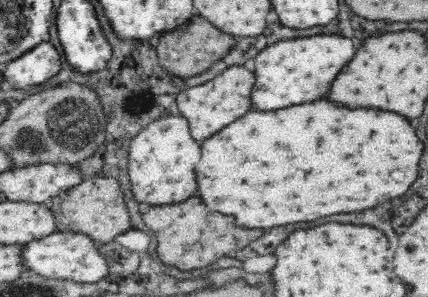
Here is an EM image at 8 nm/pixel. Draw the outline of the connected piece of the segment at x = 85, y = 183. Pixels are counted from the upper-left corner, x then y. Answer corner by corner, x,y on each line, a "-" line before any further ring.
84,177
77,185
49,199
48,205
54,214
57,231
80,232
96,245
110,242
116,234
126,232
130,228
130,218
122,202
122,192
112,178

